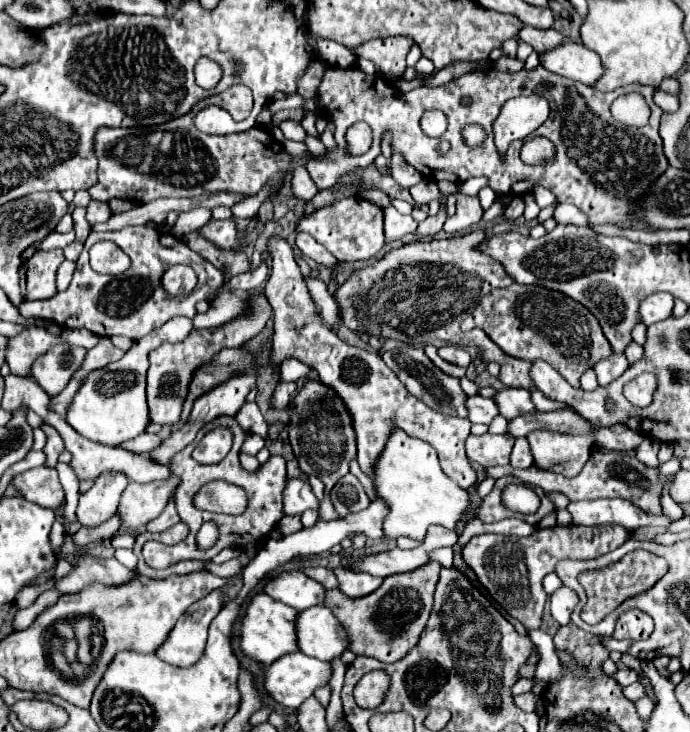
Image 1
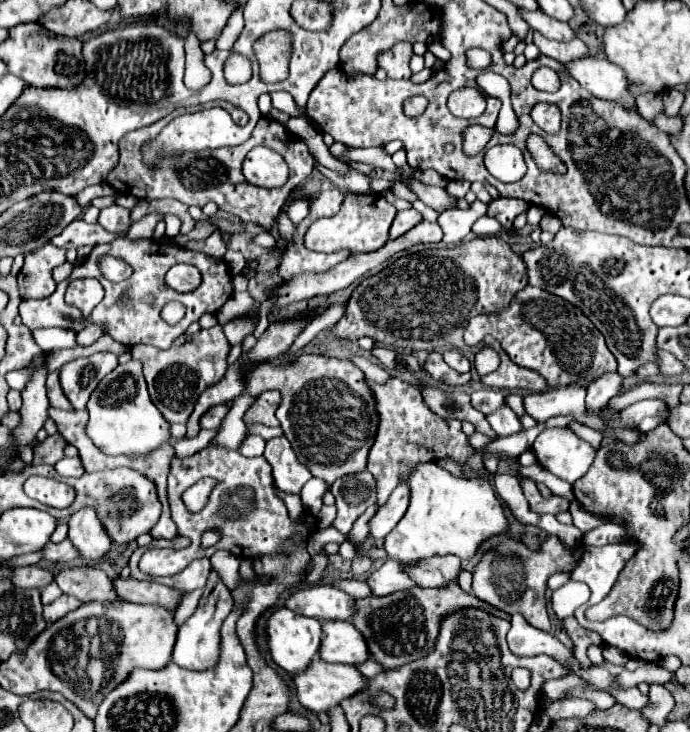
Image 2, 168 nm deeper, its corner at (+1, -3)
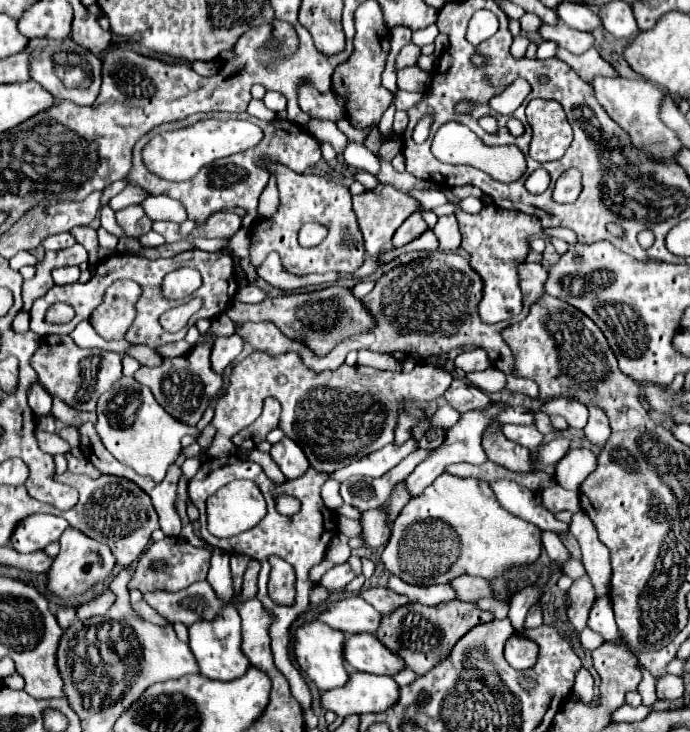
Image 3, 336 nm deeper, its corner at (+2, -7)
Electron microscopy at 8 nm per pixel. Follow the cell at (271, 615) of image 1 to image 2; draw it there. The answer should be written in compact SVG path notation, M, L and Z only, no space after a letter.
M279 607L267 619L265 635L267 635L267 649L269 649L271 657L273 657L273 661L279 667L283 667L285 671L295 675L295 673L303 671L311 663L311 659L317 655L317 649L319 649L323 633L321 633L321 621L305 617L305 615L299 615L295 611L285 609L285 607Z

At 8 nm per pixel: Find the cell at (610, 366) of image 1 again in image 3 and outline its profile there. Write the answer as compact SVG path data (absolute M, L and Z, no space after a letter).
M588 407L590 409L590 419L588 419L588 425L584 427L584 437L596 445L596 447L604 447L608 437L610 437L610 423L608 423L608 417L606 413L602 413L602 409L598 407Z

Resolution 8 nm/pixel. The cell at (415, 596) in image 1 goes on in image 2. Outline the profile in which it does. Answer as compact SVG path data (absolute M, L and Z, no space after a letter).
M451 581L447 589L405 589L399 593L391 593L385 597L365 597L355 601L355 617L351 617L351 623L359 633L365 637L371 657L383 665L385 669L395 669L405 663L417 661L425 657L435 643L435 637L439 633L439 621L443 615L465 609L465 607L477 607L491 615L497 615L501 619L511 620L508 613L495 609L493 605L477 599L473 593L465 593L457 581Z

